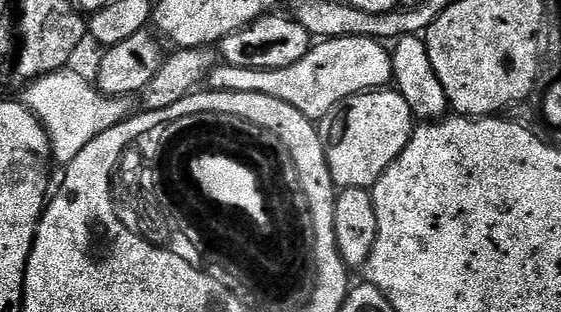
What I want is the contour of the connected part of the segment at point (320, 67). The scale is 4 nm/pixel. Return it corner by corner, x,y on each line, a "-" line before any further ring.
344,36
314,43
308,54
279,70
216,65
207,77
212,91
268,94
280,98
314,122
324,121
346,100
363,92
388,87
393,80
392,53
366,36

